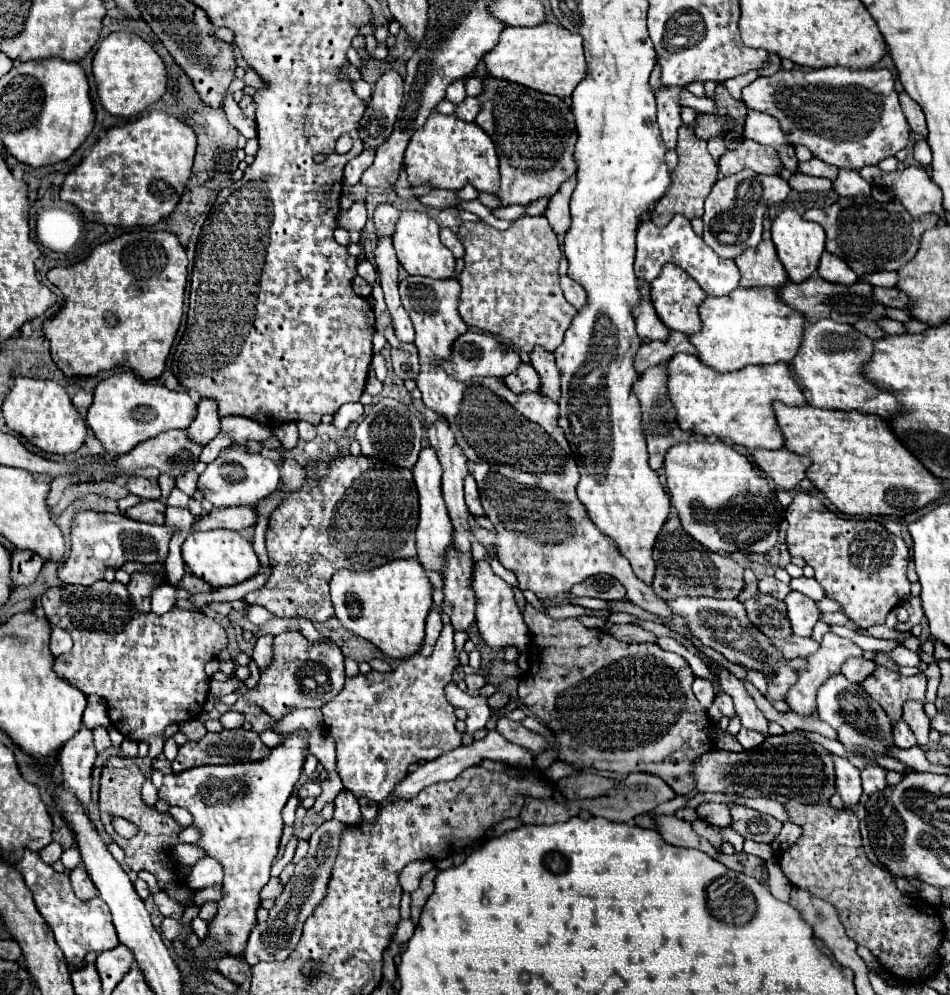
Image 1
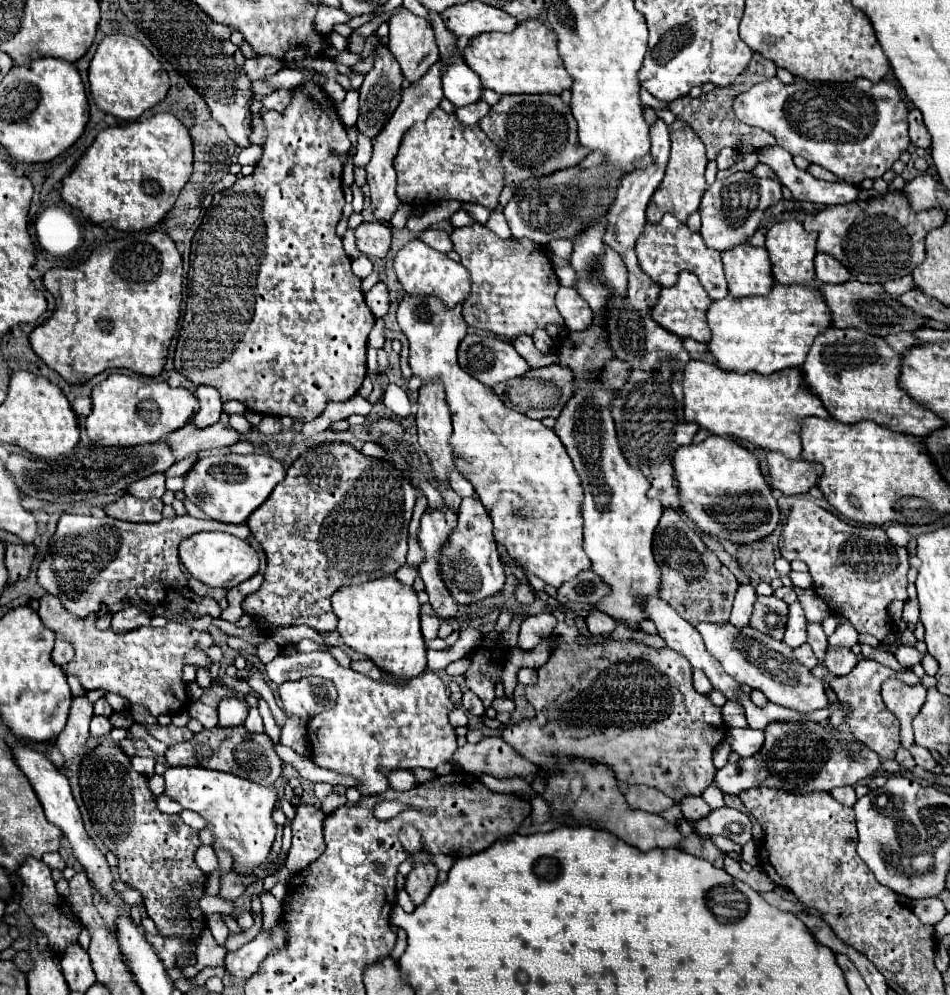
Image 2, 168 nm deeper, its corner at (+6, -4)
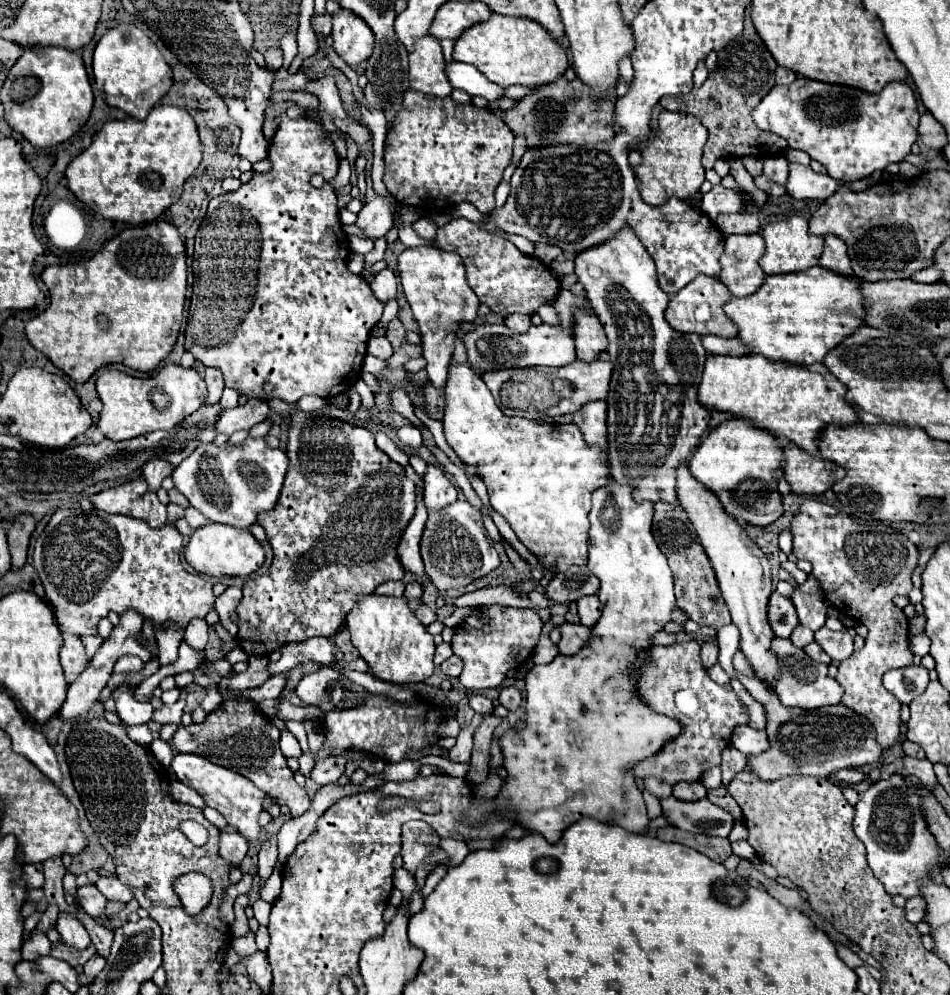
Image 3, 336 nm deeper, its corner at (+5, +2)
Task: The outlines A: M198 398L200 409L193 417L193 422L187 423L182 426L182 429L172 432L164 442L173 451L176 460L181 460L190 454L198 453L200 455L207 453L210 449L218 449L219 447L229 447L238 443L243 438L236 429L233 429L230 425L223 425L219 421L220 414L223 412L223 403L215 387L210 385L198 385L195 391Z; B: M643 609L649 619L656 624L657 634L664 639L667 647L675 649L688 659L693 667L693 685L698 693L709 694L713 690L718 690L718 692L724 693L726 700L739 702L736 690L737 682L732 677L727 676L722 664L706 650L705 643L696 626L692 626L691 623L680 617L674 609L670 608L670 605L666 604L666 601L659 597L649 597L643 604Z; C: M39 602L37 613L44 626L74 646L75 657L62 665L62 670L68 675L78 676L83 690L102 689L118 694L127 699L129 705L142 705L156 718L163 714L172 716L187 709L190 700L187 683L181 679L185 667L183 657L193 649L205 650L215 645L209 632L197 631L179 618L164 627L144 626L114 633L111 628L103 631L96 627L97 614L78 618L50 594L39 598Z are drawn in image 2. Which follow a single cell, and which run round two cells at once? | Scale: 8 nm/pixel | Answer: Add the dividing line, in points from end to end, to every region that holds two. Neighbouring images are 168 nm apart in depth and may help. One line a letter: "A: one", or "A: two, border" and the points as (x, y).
A: two, border (218, 419), (216, 422), (202, 427), (192, 422)
B: two, border (693, 670), (699, 668), (706, 675), (713, 689)
C: one

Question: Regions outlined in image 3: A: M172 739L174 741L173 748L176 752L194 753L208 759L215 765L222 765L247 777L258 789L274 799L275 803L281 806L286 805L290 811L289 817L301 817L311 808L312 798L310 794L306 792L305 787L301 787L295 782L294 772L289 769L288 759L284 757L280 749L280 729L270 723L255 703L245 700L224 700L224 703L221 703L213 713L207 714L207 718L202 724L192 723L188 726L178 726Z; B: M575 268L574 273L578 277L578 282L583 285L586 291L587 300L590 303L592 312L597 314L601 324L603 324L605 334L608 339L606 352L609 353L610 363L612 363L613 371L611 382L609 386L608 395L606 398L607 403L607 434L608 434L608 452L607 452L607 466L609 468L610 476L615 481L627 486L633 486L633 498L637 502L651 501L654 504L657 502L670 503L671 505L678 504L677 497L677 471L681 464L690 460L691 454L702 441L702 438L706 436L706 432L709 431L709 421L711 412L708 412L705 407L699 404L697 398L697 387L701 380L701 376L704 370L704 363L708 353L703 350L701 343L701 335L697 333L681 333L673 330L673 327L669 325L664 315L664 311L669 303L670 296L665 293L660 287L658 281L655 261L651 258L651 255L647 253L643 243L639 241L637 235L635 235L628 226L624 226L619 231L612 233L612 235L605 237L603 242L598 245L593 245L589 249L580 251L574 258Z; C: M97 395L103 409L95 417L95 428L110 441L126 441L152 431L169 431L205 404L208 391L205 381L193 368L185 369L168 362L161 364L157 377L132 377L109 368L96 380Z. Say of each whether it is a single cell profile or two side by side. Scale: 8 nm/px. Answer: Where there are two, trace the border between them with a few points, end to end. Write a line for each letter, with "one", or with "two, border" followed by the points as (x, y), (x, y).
A: one
B: one
C: one

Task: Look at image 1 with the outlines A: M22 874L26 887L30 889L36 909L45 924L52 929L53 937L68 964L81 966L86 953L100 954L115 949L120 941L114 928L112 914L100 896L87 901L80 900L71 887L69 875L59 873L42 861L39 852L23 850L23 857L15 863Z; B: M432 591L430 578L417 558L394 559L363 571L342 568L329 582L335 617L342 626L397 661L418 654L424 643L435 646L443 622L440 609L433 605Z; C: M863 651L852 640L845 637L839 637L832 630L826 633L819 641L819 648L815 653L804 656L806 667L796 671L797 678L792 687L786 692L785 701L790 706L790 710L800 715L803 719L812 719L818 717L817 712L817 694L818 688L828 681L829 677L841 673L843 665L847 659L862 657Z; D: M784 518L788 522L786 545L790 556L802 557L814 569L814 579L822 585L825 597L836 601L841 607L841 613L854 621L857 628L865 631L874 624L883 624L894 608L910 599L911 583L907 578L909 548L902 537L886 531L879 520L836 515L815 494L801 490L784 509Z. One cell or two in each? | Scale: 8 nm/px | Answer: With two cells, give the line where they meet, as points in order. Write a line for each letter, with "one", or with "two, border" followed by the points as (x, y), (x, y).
A: one
B: two, border (433, 606), (424, 621), (424, 642)
C: one
D: one

